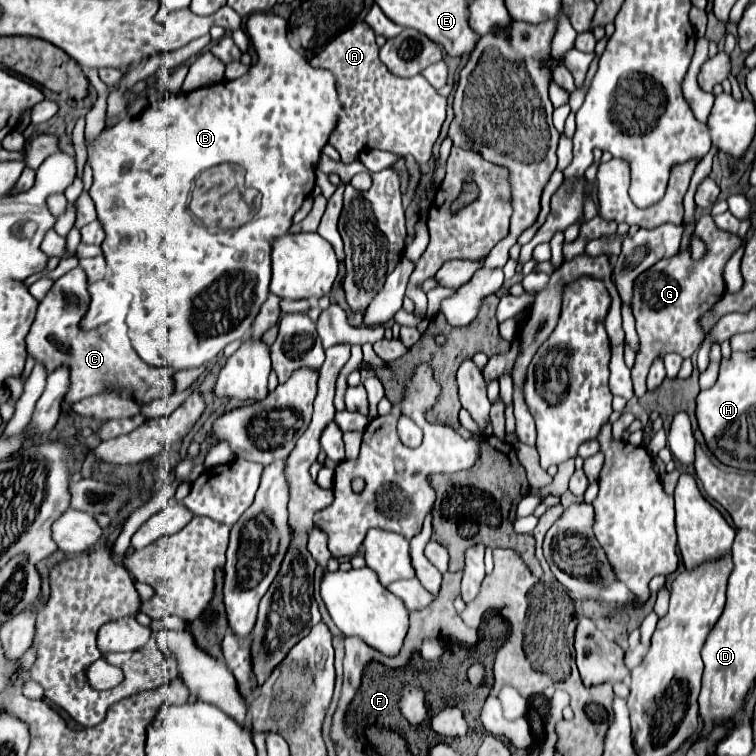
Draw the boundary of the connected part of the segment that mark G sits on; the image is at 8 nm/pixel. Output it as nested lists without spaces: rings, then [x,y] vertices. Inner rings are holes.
[[[702,215],[696,221],[694,233],[706,243],[708,253],[704,261],[696,263],[690,259],[690,255],[674,255],[670,259],[658,261],[634,281],[632,313],[636,317],[638,351],[636,363],[632,367],[632,381],[634,395],[638,399],[646,393],[646,375],[654,359],[664,357],[666,353],[678,353],[688,359],[700,347],[700,343],[704,341],[704,329],[700,325],[702,315],[710,313],[714,309],[714,303],[718,303],[718,299],[722,299],[722,295],[726,293],[722,271],[734,251],[742,247],[742,239],[734,233],[718,229],[712,215]]]

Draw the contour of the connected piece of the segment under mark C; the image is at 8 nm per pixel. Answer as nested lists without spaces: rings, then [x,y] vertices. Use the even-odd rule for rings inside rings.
[[[76,267],[68,271],[64,277],[60,277],[52,285],[48,295],[40,301],[36,321],[26,337],[28,353],[32,353],[36,361],[42,361],[48,367],[48,371],[54,371],[60,363],[70,365],[72,385],[66,395],[66,401],[76,403],[80,399],[92,397],[110,383],[124,387],[132,397],[136,397],[142,403],[168,397],[174,391],[172,369],[146,365],[132,349],[124,325],[110,321],[94,331],[80,331],[80,321],[88,309],[88,303],[90,295],[88,295],[86,273],[82,271],[82,267]]]

